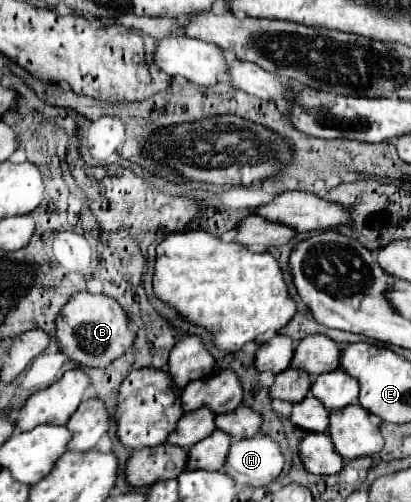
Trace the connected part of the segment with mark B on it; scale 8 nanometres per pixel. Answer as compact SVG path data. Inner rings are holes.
M76 292L60 310L56 318L56 344L62 354L66 354L68 360L74 360L82 368L104 368L114 358L124 354L134 344L134 334L128 330L128 318L126 312L118 306L116 300L104 296L104 294L90 294L90 292Z

